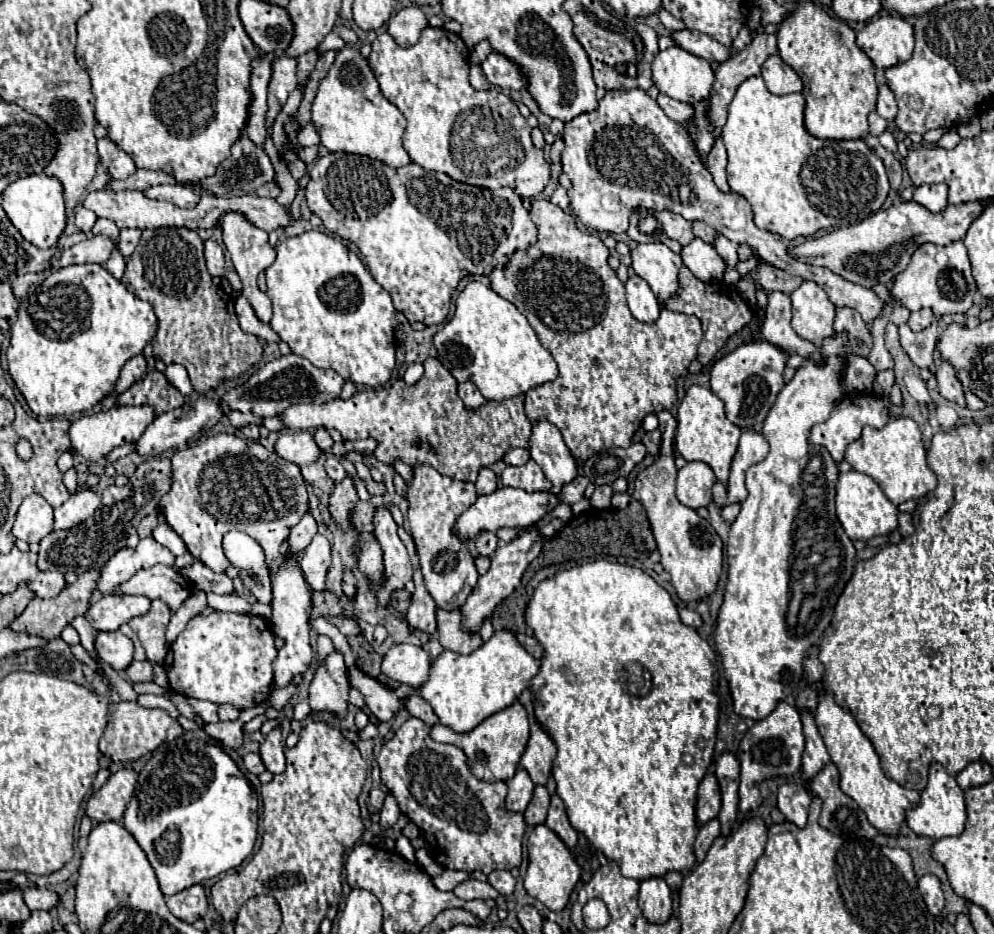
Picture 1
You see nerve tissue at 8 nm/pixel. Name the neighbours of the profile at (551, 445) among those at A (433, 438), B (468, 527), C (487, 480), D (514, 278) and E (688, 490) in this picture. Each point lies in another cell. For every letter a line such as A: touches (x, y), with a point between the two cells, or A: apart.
A: touches (531, 436)
B: touches (553, 495)
C: apart
D: touches (561, 437)
E: apart

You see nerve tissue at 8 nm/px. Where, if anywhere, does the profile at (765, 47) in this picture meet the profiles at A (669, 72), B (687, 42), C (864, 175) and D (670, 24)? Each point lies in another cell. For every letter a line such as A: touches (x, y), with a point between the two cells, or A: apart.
A: touches (712, 85)
B: touches (729, 57)
C: touches (732, 99)
D: apart

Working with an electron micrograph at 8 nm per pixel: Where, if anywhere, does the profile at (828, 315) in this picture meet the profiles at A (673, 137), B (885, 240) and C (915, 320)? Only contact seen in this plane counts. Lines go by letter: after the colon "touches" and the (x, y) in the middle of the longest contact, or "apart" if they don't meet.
A: touches (823, 291)
B: apart
C: apart

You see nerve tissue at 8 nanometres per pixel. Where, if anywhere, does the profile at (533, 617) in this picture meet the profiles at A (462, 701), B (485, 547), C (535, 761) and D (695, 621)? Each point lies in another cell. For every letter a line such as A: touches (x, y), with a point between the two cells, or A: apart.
A: touches (534, 675)
B: apart
C: touches (553, 743)
D: touches (683, 622)

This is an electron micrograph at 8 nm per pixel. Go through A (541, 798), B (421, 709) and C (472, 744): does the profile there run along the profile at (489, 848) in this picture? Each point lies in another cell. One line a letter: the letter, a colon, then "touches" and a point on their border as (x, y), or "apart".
A: touches (524, 819)
B: touches (421, 720)
C: touches (466, 759)

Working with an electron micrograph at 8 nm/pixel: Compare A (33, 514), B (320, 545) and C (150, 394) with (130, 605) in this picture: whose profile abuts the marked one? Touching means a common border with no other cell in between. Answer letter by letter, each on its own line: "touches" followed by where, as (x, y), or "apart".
A: apart
B: apart
C: apart

